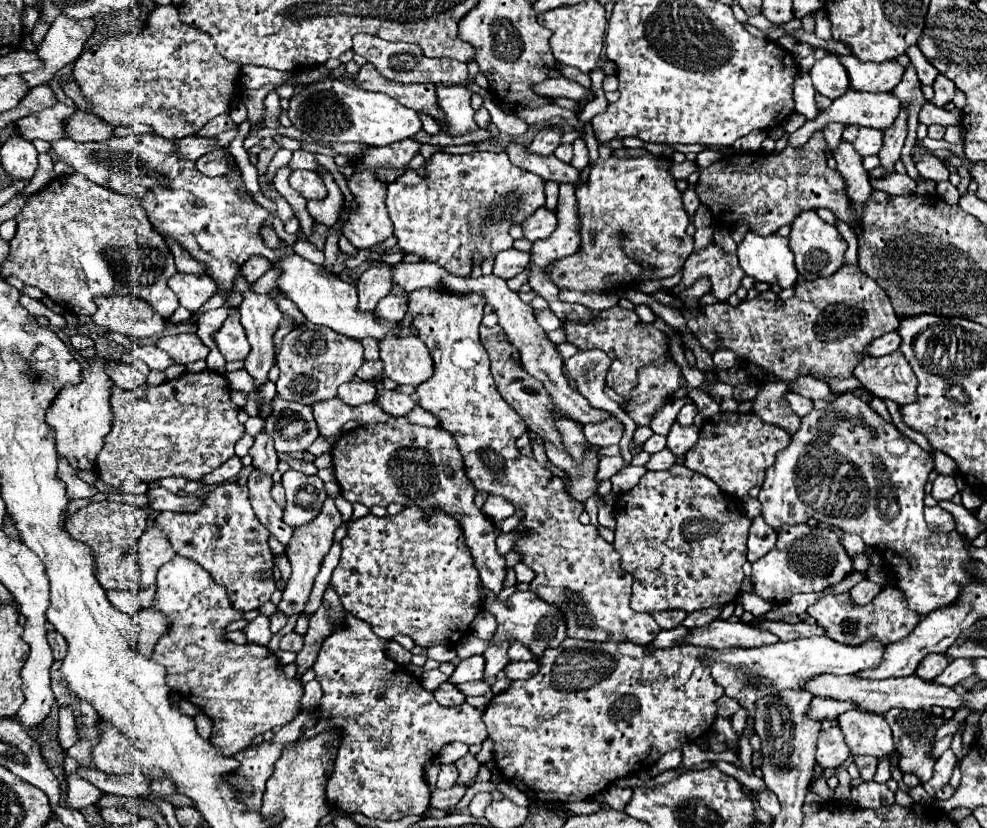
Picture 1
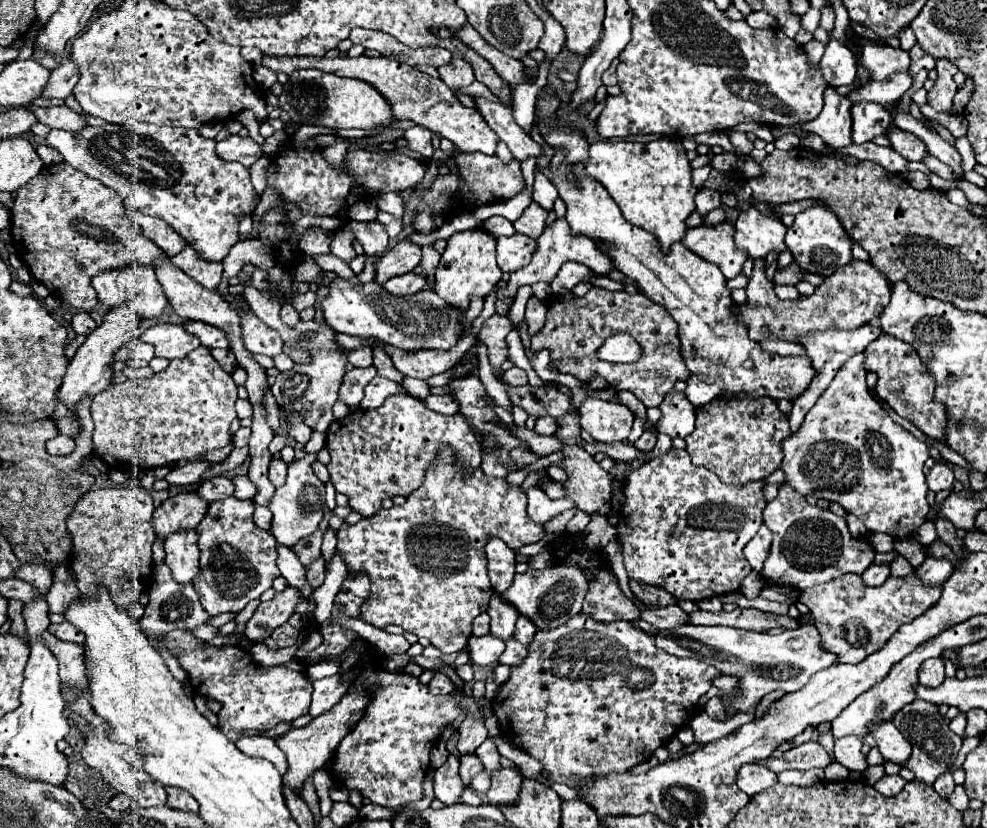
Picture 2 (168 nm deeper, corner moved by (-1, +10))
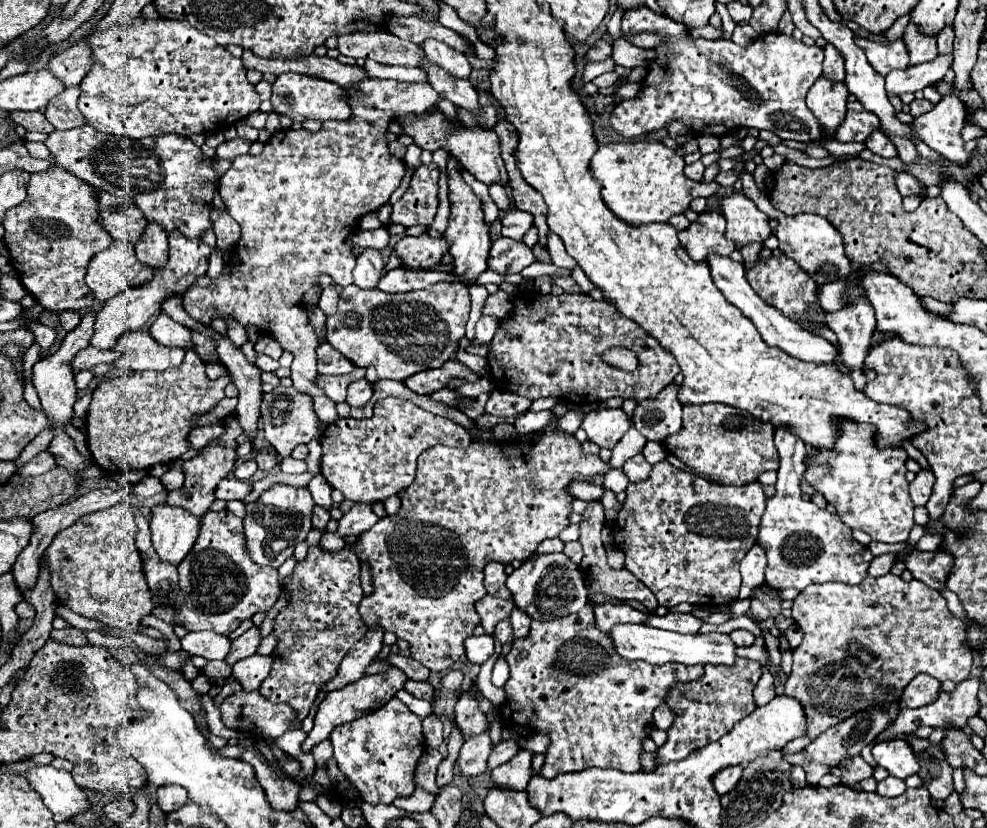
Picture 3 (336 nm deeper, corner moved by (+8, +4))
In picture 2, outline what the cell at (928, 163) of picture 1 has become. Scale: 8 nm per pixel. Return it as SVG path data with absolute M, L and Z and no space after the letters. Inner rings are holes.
M892 130L888 134L890 146L904 156L906 160L922 160L926 156L926 148L922 146L922 142L918 142L918 138L914 138L914 134L906 134L904 130Z

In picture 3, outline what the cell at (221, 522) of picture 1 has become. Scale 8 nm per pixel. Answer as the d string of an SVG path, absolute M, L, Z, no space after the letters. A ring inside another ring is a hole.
M209 510L201 516L199 538L177 570L183 602L177 604L175 624L187 630L213 630L229 636L241 620L261 610L267 612L281 594L277 570L253 564L251 556L245 552L243 522L229 510Z

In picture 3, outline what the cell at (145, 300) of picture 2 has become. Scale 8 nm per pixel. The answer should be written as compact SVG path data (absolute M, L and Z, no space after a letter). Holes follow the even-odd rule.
M113 240L107 250L91 260L85 282L95 292L95 298L105 302L121 290L147 284L151 278L153 270L137 260L135 246L125 240Z

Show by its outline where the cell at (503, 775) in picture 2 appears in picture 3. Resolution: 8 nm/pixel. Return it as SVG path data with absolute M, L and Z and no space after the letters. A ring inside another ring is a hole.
M519 750L515 758L509 762L501 764L491 772L491 784L497 788L507 788L507 790L521 790L525 788L523 784L529 782L533 776L531 772L531 750Z

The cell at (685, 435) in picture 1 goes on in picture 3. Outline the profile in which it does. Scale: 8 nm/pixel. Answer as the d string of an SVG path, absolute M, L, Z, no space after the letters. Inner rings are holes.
M665 386L653 400L637 404L633 414L635 428L655 442L681 432L681 404L677 400L677 386Z

